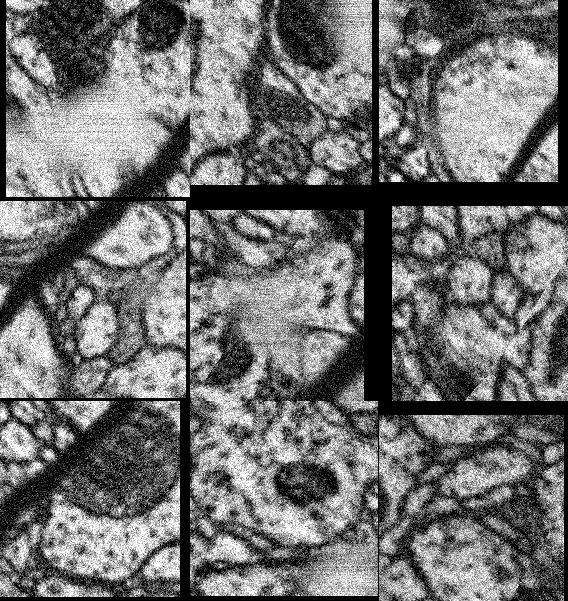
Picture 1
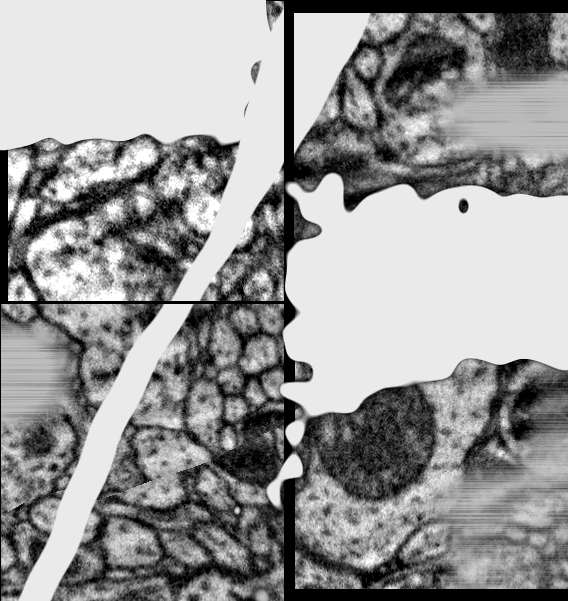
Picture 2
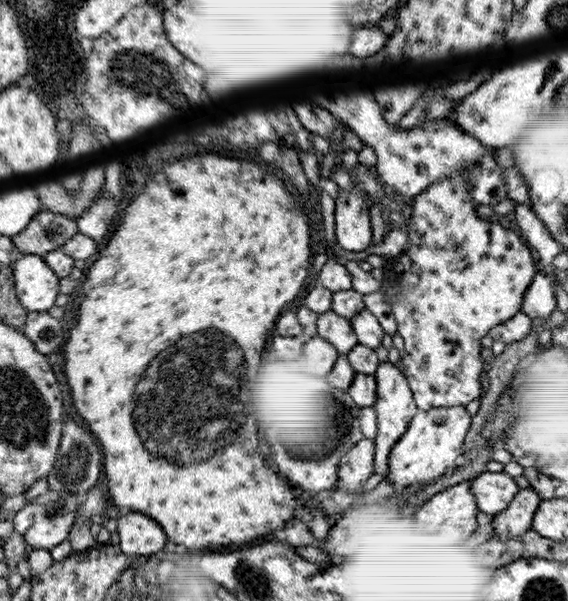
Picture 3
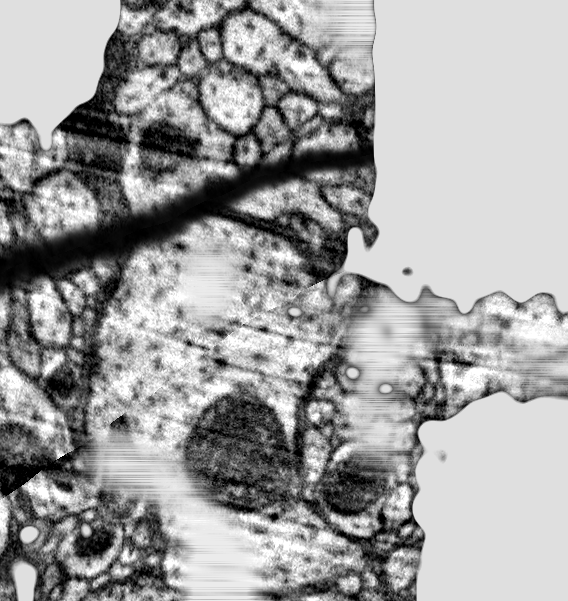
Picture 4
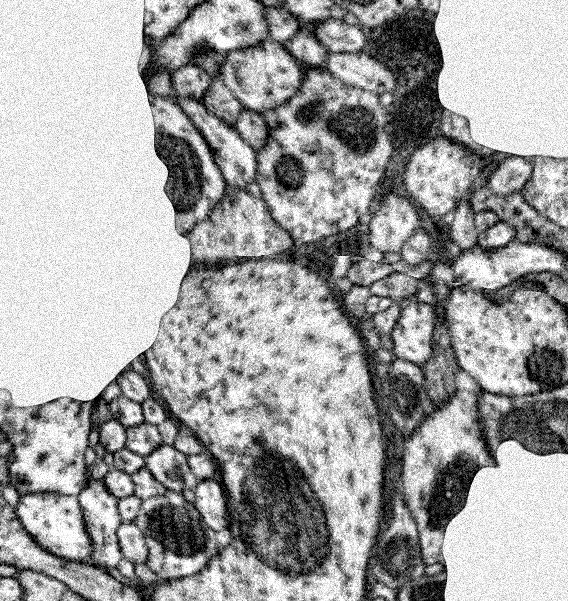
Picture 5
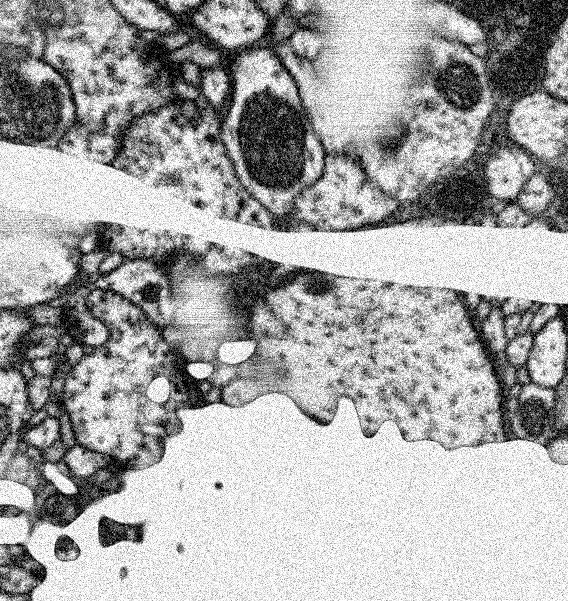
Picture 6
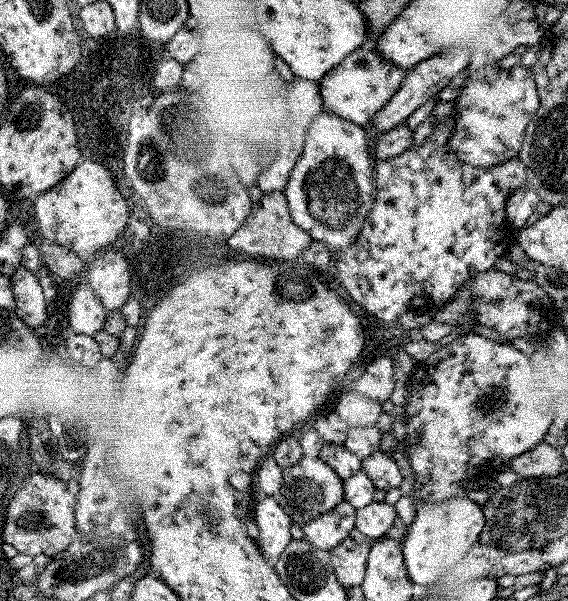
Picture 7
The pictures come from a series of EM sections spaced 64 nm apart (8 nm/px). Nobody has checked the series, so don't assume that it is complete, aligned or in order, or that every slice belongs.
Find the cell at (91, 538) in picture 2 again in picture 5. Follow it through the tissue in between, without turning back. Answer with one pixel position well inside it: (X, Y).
(4, 597)

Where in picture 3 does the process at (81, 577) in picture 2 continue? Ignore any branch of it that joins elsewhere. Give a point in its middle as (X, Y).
(513, 522)

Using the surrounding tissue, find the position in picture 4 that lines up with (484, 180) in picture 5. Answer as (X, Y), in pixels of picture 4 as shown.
(27, 233)

